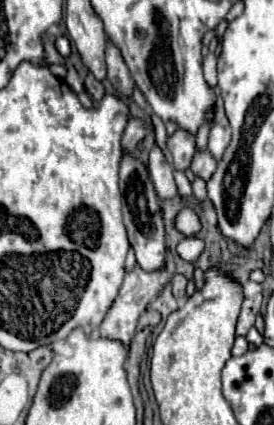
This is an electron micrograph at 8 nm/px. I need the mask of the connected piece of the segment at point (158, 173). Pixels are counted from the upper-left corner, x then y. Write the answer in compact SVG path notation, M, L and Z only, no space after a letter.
M154 147L150 151L150 161L148 161L148 169L150 169L150 177L154 181L154 187L156 187L156 193L160 199L174 199L178 197L178 191L176 191L176 183L174 183L174 169L172 165L164 159L160 147Z

